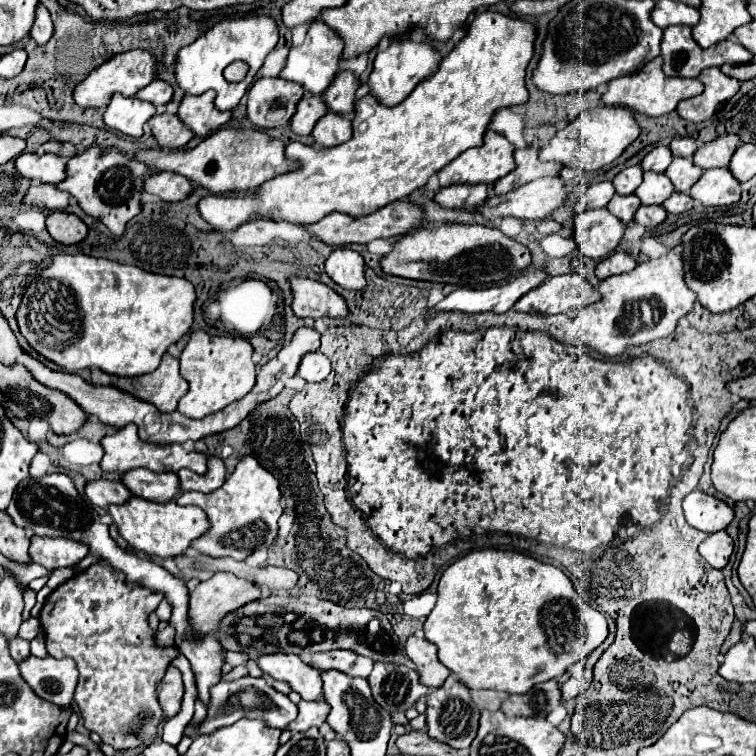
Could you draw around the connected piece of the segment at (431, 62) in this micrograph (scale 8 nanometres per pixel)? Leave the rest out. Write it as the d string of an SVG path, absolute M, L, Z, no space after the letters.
M394 40L386 50L378 52L374 60L374 70L368 78L370 94L380 100L384 106L396 106L400 104L418 82L428 78L438 68L440 54L426 42L412 42L412 40Z

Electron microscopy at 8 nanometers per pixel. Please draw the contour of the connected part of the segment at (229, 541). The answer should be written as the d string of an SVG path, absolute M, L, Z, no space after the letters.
M244 456L226 482L210 492L182 492L178 504L194 504L208 510L210 528L204 536L196 538L190 546L206 556L230 556L234 560L248 558L256 548L268 548L278 534L278 518L282 516L278 480L258 464L254 456Z

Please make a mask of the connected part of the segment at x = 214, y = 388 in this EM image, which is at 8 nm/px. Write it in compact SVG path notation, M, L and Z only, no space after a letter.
M204 330L192 332L180 356L180 374L190 384L188 394L178 402L178 412L188 418L204 418L228 404L244 398L256 382L256 364L252 360L254 348L246 338L210 336Z

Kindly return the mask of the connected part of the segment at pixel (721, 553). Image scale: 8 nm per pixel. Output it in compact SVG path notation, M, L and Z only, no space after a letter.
M724 532L710 534L702 544L700 544L700 556L714 568L722 570L728 564L728 558L734 550L734 540Z

